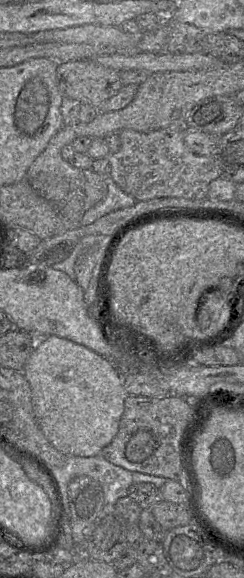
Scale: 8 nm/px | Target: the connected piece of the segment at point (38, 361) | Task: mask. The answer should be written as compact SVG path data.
M50 335L37 339L35 348L30 354L22 373L30 385L32 407L37 424L46 439L59 452L66 456L92 457L99 455L102 449L114 439L119 430L119 423L123 415L124 403L128 394L123 386L123 375L112 362L83 345L59 336Z

